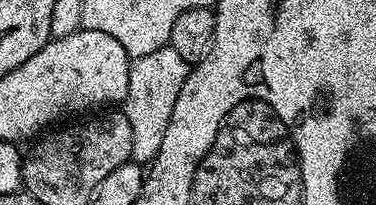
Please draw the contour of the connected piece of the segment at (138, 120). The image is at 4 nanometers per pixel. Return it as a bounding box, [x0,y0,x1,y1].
[124,44,191,163]

